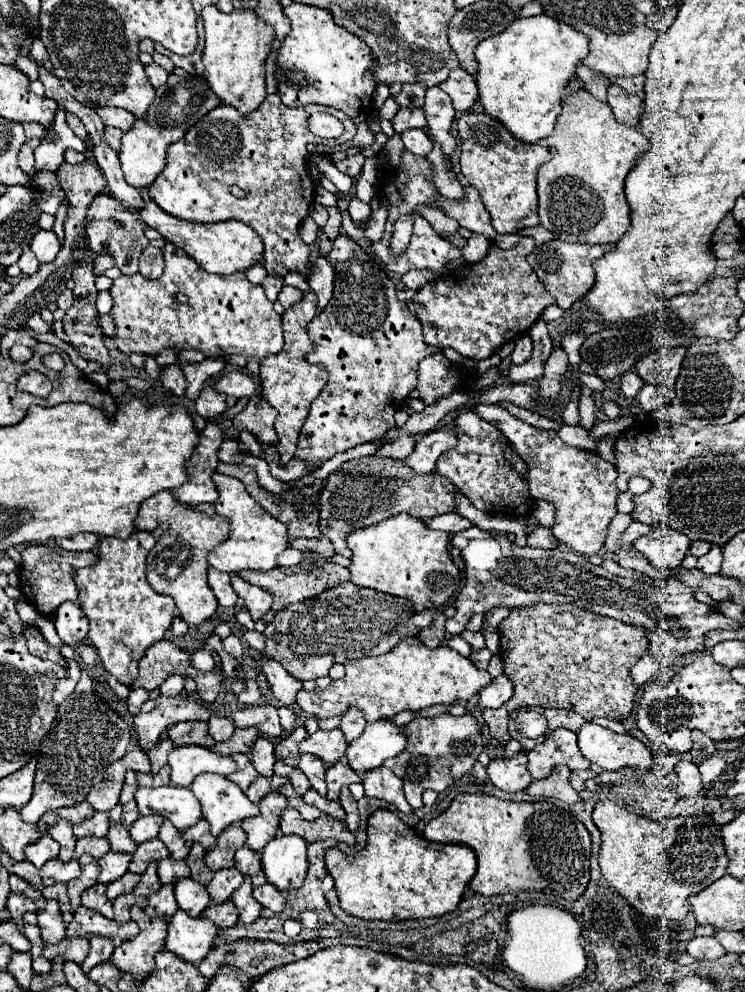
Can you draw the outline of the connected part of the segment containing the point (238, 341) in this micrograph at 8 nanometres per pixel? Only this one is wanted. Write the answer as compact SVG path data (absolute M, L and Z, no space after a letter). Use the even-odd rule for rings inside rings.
M165 243L163 259L165 259L165 271L161 279L150 280L139 273L133 275L121 275L115 279L111 287L113 295L113 317L117 325L117 341L115 345L123 353L145 353L145 355L157 355L163 347L175 347L175 351L181 349L199 349L205 357L227 357L233 353L239 353L243 357L257 357L263 359L269 353L277 353L283 349L283 329L281 329L281 317L275 313L273 303L265 297L261 285L253 285L247 279L247 271L237 271L231 275L213 275L205 273L197 261L193 261L183 249L175 247L173 243ZM175 293L183 293L187 297L187 303L177 303L173 297Z

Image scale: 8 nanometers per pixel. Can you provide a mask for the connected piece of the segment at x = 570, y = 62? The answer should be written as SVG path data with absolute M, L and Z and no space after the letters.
M537 15L527 19L515 19L503 33L481 41L475 49L475 57L479 61L477 87L483 109L499 119L517 139L525 143L537 143L543 137L553 133L557 115L561 113L561 93L567 89L571 79L577 75L577 67L589 55L589 39L583 37L581 31L565 25L549 15Z

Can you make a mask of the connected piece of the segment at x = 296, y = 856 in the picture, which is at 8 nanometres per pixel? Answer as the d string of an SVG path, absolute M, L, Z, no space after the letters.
M277 833L261 851L263 873L267 875L267 881L279 891L301 887L307 873L305 849L307 841L303 841L303 837Z

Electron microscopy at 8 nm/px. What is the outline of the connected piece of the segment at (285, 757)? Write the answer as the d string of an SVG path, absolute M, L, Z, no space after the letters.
M297 727L289 737L281 739L277 745L275 745L275 755L279 761L287 763L287 765L297 765L301 753L297 749L299 741L303 741L307 737L307 729L305 727Z

